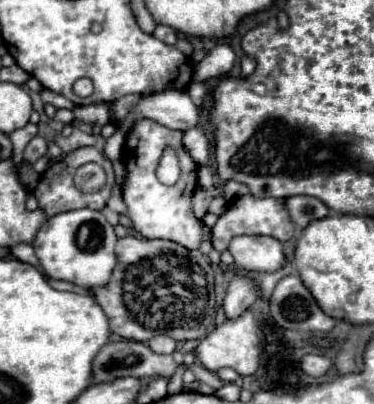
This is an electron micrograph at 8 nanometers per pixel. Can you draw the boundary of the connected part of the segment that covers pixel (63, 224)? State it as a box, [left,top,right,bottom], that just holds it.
[32,210,118,288]

